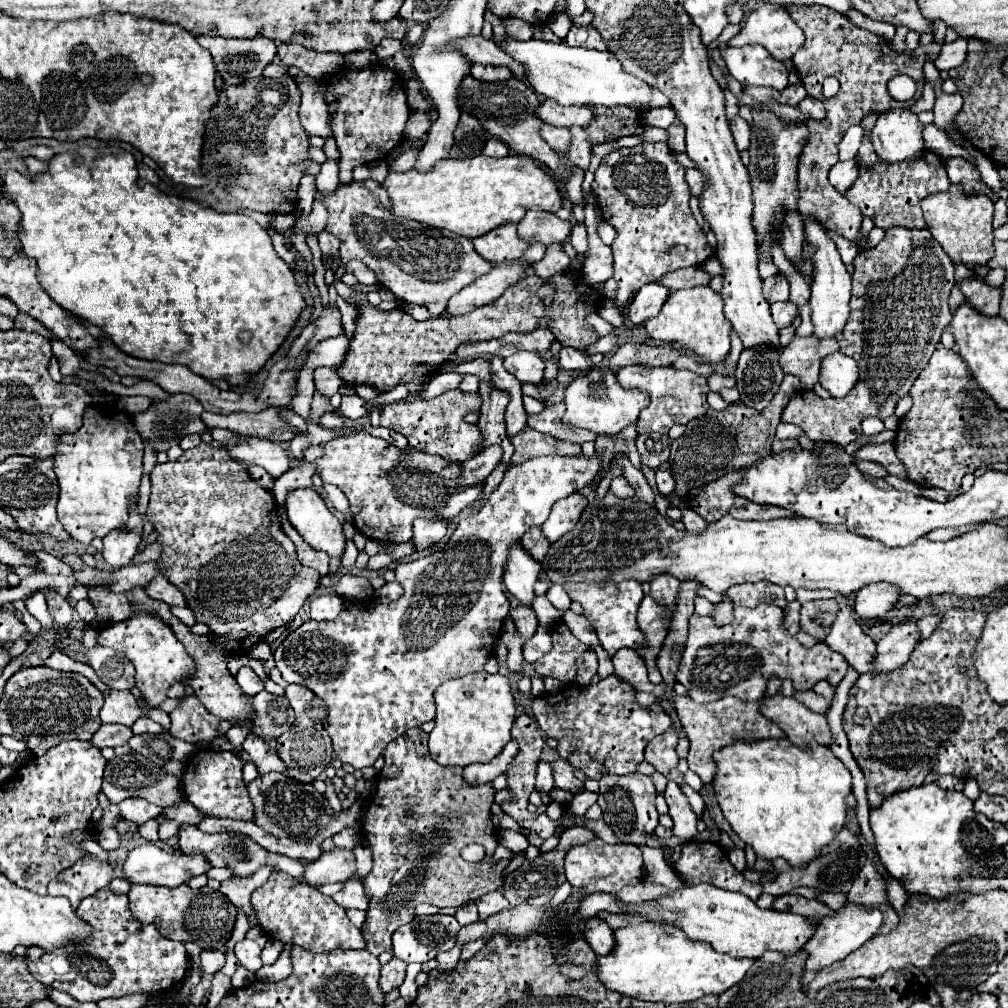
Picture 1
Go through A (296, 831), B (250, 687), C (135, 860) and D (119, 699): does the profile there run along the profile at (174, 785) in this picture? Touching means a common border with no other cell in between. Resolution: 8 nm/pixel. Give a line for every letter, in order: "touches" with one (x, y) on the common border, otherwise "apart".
A: apart
B: apart
C: apart
D: apart

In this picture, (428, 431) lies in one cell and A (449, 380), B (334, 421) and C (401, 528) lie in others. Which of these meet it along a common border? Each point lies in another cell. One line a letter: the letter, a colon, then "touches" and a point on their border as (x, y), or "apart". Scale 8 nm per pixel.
A: touches (438, 395)
B: apart
C: touches (435, 454)

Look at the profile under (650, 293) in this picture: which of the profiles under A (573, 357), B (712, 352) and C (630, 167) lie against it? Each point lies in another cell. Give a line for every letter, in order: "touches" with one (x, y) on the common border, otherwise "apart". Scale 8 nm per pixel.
A: apart
B: touches (659, 311)
C: touches (647, 283)

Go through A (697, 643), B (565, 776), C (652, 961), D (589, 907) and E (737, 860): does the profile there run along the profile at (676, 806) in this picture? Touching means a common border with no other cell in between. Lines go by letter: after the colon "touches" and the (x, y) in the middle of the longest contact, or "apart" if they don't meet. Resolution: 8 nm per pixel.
A: apart
B: apart
C: apart
D: apart
E: apart

